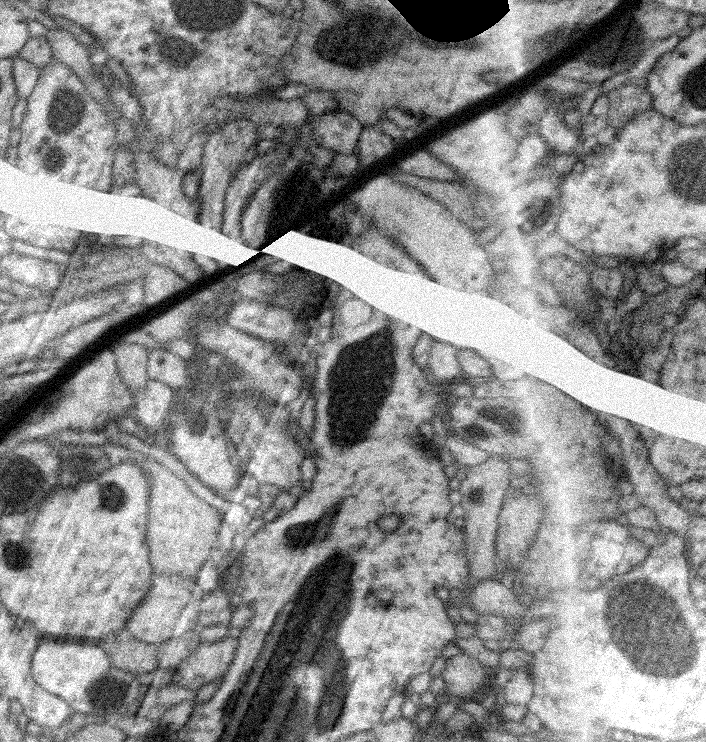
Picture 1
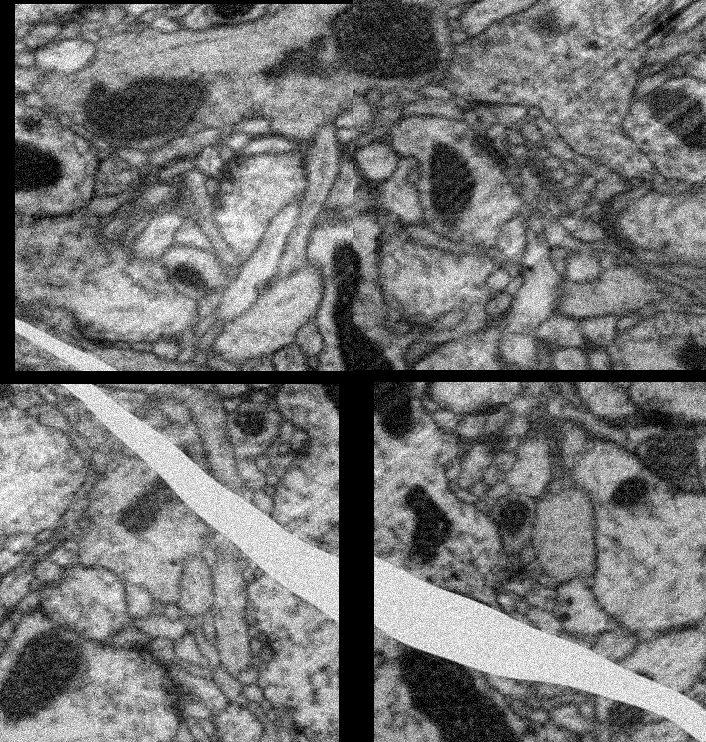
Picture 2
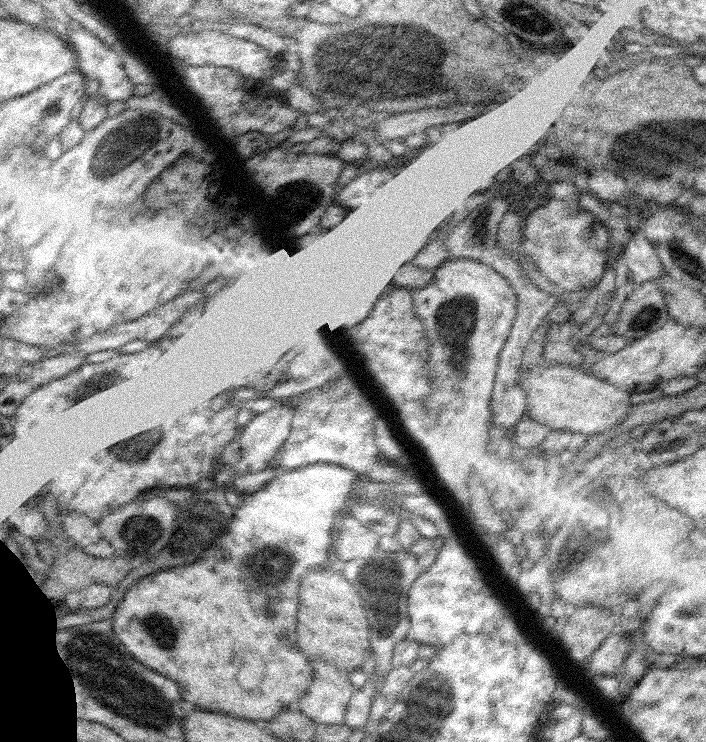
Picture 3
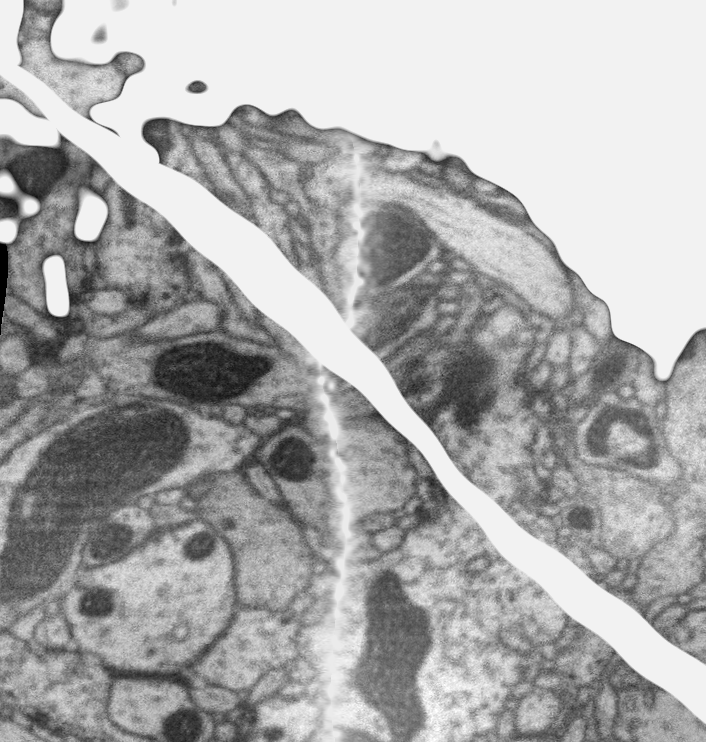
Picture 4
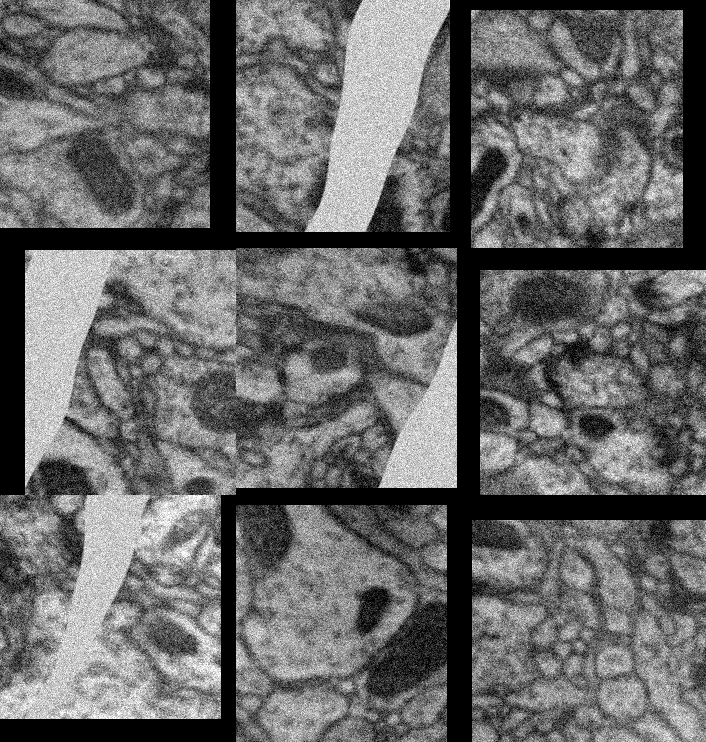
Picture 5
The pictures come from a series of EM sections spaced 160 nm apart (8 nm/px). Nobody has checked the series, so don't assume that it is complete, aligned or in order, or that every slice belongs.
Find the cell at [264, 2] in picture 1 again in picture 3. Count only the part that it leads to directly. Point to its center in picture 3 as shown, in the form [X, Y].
[207, 47]

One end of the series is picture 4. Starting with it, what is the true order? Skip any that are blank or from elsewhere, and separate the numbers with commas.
4, 1, 2, 3, 5

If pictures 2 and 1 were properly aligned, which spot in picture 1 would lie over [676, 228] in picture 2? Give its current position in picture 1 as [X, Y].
[73, 285]

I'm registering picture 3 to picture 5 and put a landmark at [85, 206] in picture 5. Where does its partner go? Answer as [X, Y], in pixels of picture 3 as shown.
[597, 575]

